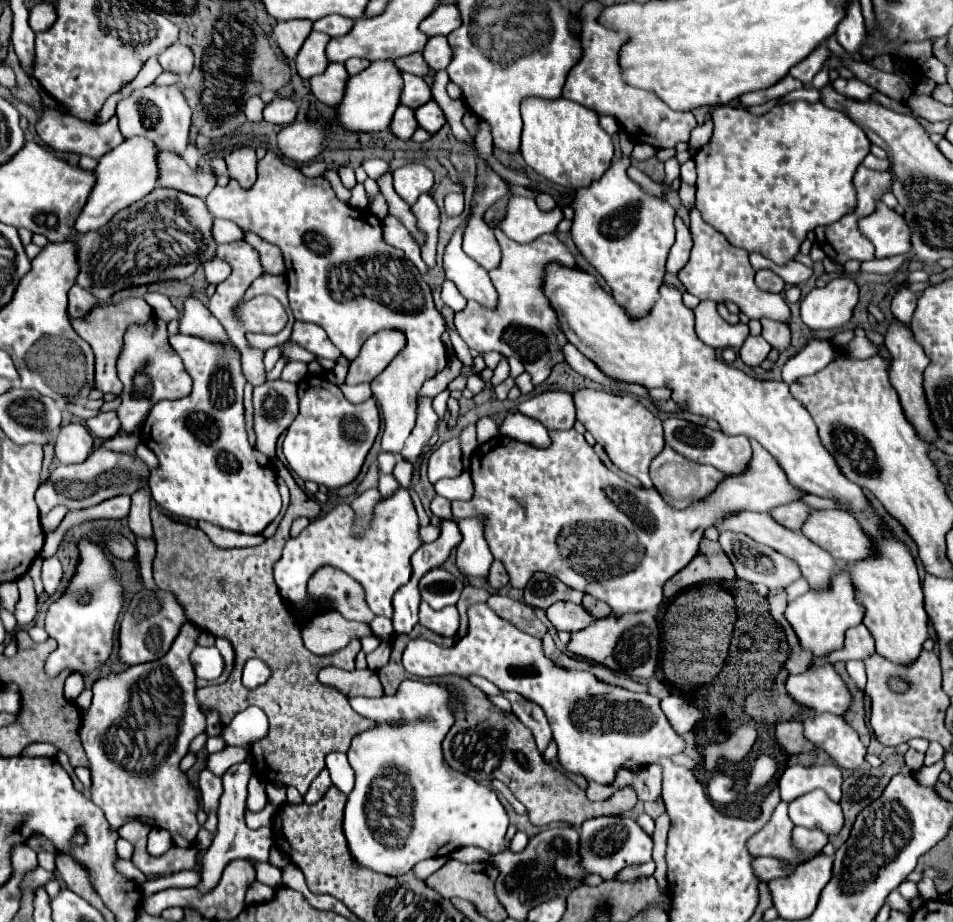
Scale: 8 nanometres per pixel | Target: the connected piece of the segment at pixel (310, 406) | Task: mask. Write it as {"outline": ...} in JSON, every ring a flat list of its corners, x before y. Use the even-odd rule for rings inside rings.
{"outline":[[308,374,298,384,298,398,300,414,290,424,284,440,284,456,290,468,302,480,312,480,330,490,350,484,358,476,364,458,380,432,376,400,370,398,362,404,350,404,338,386,316,374]]}

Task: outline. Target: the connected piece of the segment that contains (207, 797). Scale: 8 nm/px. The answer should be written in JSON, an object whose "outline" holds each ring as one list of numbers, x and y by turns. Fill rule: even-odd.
{"outline":[[204,768,198,776,198,786,200,786,200,794,202,794,202,806,208,814,204,828,214,832,216,830,216,806,218,806,220,794,222,794,222,778,212,774,208,768]]}

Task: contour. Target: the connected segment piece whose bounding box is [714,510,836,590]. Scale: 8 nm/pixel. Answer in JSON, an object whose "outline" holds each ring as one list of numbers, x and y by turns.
{"outline":[[734,512,734,514,728,514,724,516,722,520,714,522,714,528,718,528,720,532,722,530,732,530,732,532,744,532,746,536,750,536,752,540,760,542,760,544,766,544,766,546,772,546,774,550,780,550,786,558,792,558,800,570,802,570,802,576,808,580,810,588,816,588,816,590,822,590,824,586,828,586,830,578,832,578,832,572,836,568,836,560,826,552,822,550,820,546,816,546,814,542,810,542,802,532,794,532,794,530,788,530,786,526,778,524,770,514,766,512]]}

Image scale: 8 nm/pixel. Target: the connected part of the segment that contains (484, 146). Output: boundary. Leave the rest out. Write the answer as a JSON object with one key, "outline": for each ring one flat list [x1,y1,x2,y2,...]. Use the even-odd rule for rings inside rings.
{"outline":[[480,121,475,142,479,157,490,167,488,158,493,155,493,138,487,122]]}

